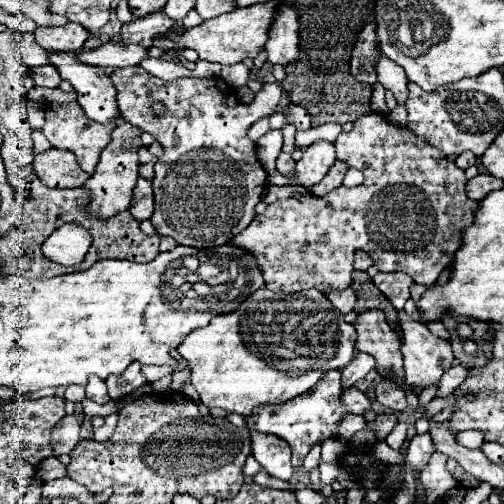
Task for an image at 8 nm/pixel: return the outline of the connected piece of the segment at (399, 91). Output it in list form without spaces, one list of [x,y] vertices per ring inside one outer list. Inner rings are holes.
[[[382,56],[376,62],[376,74],[378,74],[378,82],[396,96],[398,104],[404,104],[408,98],[408,80],[404,70],[398,64],[394,64],[390,58]]]

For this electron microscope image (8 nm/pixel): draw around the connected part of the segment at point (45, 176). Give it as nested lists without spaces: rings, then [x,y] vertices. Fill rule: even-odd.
[[[60,148],[36,154],[32,166],[36,176],[50,188],[80,188],[90,178],[90,174],[78,166],[76,156]]]

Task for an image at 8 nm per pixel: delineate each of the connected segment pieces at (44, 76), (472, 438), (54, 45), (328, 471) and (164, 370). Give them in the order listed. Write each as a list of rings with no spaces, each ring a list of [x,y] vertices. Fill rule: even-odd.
[[[51,64],[30,68],[29,73],[35,86],[57,88],[62,82],[56,68]]]
[[[466,430],[456,434],[456,440],[468,448],[480,448],[484,443],[484,434],[480,430]]]
[[[68,22],[66,26],[60,28],[50,28],[50,26],[38,26],[34,30],[36,42],[46,50],[46,52],[78,52],[86,38],[90,34],[86,28],[82,28],[76,22]]]
[[[324,462],[318,466],[318,470],[320,470],[320,480],[322,480],[322,484],[332,484],[332,482],[336,480],[338,472],[340,472],[338,464],[324,464]]]
[[[144,366],[142,374],[144,374],[146,382],[156,382],[158,378],[170,374],[170,366]]]

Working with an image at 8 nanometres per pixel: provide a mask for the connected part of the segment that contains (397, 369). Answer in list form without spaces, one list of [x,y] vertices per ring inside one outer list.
[[[366,310],[358,316],[354,322],[358,340],[356,348],[362,352],[368,352],[376,360],[376,372],[382,378],[398,378],[398,382],[404,382],[404,366],[402,366],[402,354],[400,354],[400,338],[396,332],[388,326],[386,316],[382,310]]]

